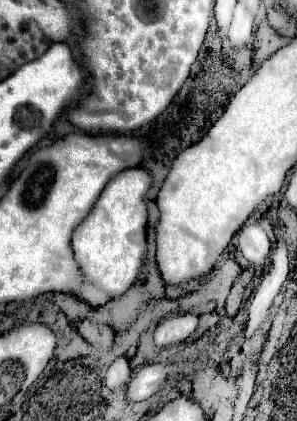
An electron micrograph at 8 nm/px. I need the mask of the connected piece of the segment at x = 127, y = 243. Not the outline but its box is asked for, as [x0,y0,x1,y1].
[72,168,152,298]

